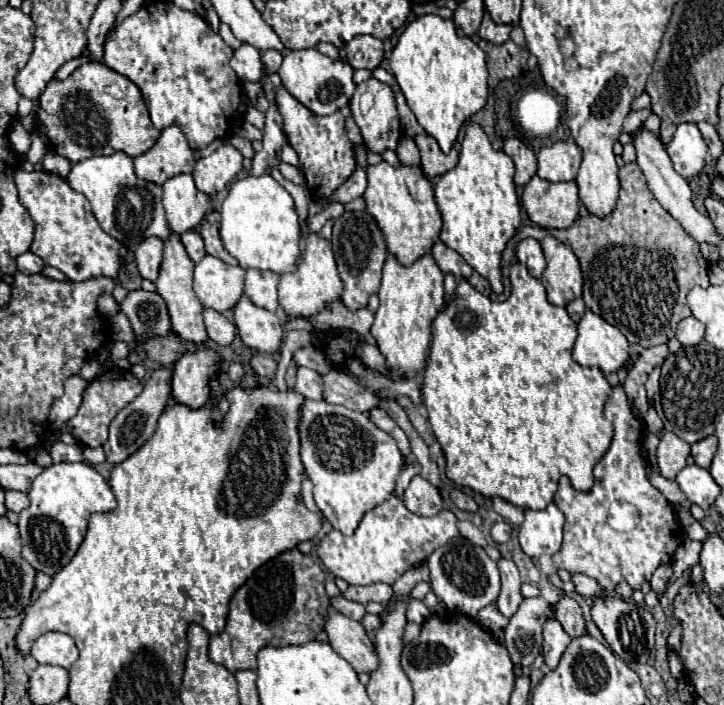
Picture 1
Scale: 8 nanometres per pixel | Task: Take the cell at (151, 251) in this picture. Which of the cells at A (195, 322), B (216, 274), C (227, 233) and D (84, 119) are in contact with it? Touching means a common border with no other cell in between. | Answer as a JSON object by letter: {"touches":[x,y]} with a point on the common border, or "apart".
{"A":{"touches":[161,263]},"B":"apart","C":"apart","D":"apart"}

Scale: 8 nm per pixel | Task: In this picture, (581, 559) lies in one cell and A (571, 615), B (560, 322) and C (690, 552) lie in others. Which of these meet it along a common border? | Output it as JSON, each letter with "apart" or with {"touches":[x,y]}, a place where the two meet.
{"A":"apart","B":{"touches":[598,461]},"C":{"touches":[675,550]}}

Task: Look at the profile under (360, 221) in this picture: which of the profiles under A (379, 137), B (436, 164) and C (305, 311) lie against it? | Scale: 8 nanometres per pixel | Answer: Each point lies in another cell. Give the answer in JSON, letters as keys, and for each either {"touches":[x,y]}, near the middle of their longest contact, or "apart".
{"A":"apart","B":"apart","C":{"touches":[337,268]}}

